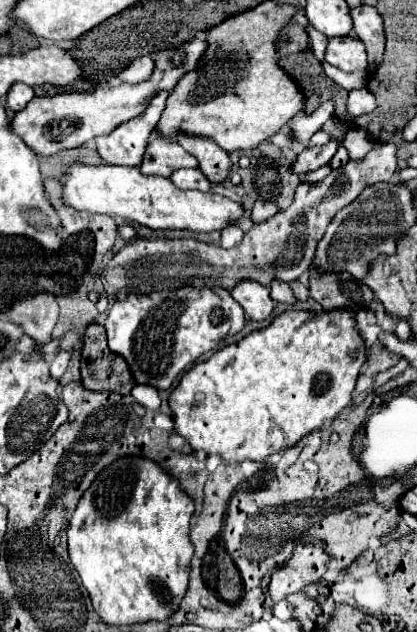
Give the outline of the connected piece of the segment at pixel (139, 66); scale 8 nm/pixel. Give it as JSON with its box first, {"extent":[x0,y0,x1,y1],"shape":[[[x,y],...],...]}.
{"extent":[115,57,153,83],"shape":[[[139,57],[135,61],[131,61],[125,69],[117,71],[115,77],[125,81],[125,83],[139,83],[145,81],[153,71],[153,59],[151,57]]]}

